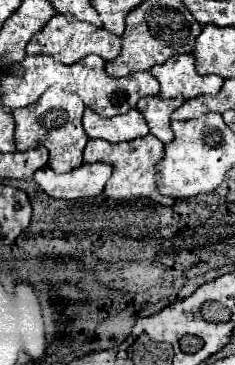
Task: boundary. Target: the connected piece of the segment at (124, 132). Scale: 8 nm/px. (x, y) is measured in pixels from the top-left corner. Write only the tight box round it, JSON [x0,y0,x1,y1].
[83,108,149,142]

